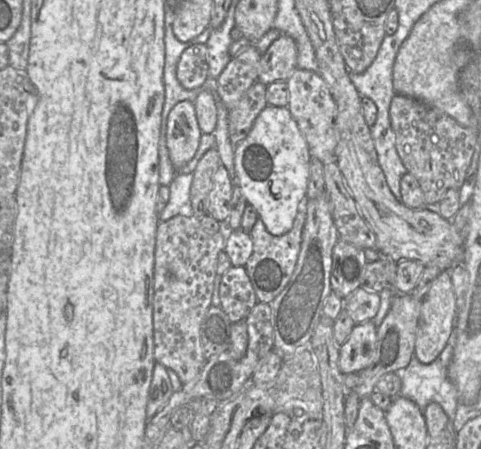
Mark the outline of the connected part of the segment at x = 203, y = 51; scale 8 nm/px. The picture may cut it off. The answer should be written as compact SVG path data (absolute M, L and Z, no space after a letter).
M193 44L183 51L177 64L176 76L188 90L200 87L209 76L206 44Z

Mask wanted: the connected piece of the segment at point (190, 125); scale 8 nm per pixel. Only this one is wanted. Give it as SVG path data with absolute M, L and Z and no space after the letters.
M187 100L177 103L168 114L166 130L169 158L176 171L194 157L201 134L194 103Z

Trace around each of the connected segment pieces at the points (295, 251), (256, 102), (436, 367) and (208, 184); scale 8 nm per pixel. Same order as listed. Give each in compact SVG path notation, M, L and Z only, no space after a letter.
M303 204L298 206L293 226L287 233L280 236L270 234L260 217L250 231L253 252L245 265L245 269L259 302L271 303L288 284L300 252L305 219L305 205Z
M256 81L233 109L228 110L228 131L233 146L243 141L259 113L267 106L267 85Z
M455 324L446 346L443 348L438 357L429 364L421 363L416 356L413 356L410 363L401 371L396 371L402 381L400 395L414 402L423 412L428 404L438 403L448 418L452 421L456 416L458 406L458 391L456 386L447 376L449 363L453 356L455 344Z
M216 147L208 149L199 160L193 172L194 177L190 189L193 216L201 218L208 214L208 194L213 186L213 175L220 164L221 159Z

